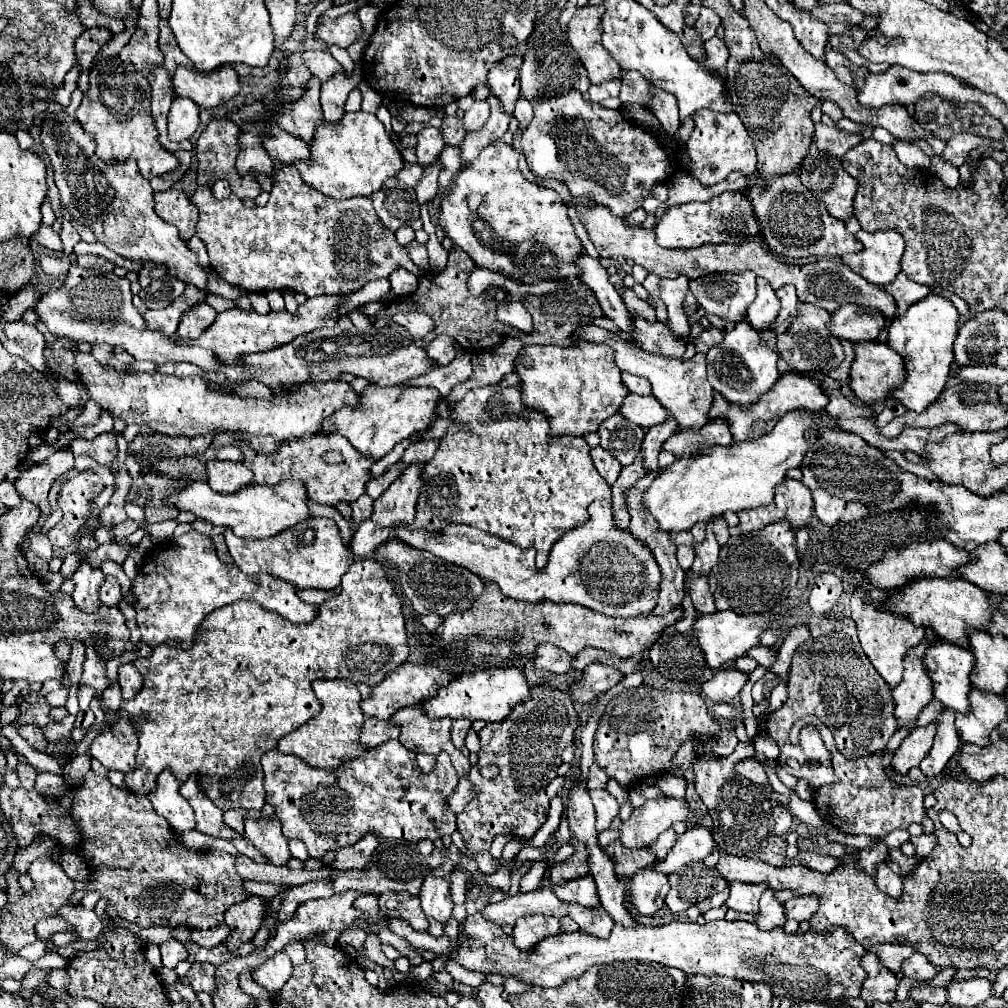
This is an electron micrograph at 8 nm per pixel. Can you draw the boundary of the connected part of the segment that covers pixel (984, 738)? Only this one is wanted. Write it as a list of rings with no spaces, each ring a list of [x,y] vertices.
[[[971,690],[969,714],[957,714],[955,726],[965,742],[985,746],[991,744],[991,732],[1007,720],[1007,702],[1003,694],[991,694],[985,690]]]

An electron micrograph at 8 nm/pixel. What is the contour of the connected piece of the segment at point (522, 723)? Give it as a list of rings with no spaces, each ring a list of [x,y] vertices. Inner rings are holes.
[[[545,682],[535,686],[533,698],[527,700],[527,704],[519,704],[519,708],[511,712],[511,720],[505,720],[503,724],[487,724],[479,732],[479,764],[493,764],[499,768],[499,774],[487,780],[479,770],[471,768],[469,780],[475,796],[457,816],[457,828],[469,848],[465,856],[473,858],[475,854],[489,850],[497,834],[531,838],[543,826],[549,810],[545,788],[557,776],[557,770],[563,764],[561,752],[573,744],[577,726],[579,714],[573,700]]]

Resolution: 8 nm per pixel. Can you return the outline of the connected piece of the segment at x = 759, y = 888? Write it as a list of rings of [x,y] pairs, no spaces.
[[[731,884],[727,906],[739,912],[759,912],[759,896],[765,890],[765,884]]]

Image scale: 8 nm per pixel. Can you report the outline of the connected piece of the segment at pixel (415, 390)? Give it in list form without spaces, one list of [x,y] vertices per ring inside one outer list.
[[[369,384],[359,396],[357,406],[341,408],[335,418],[327,420],[323,434],[339,432],[343,434],[363,456],[373,460],[383,458],[393,450],[393,446],[415,432],[423,432],[435,416],[435,408],[441,400],[439,390],[429,386],[379,386]]]

